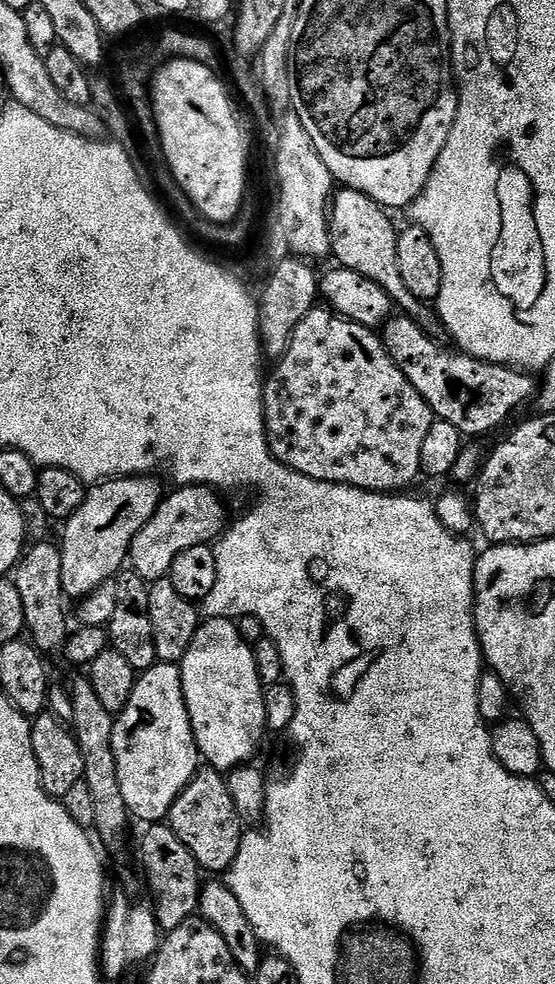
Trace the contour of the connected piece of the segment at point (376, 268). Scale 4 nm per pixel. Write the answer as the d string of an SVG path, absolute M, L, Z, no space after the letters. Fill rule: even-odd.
M341 187L330 201L328 213L328 237L332 240L331 255L336 256L335 263L342 268L349 268L366 278L371 278L390 294L393 305L401 313L407 314L412 321L432 339L443 341L446 333L444 324L435 311L425 301L414 298L398 271L398 228L392 225L387 211L370 199L366 194L353 188Z

